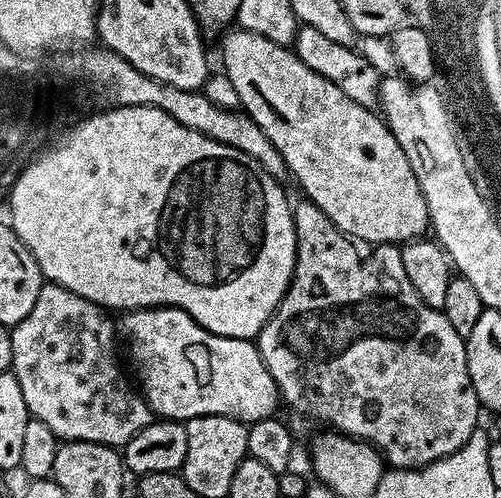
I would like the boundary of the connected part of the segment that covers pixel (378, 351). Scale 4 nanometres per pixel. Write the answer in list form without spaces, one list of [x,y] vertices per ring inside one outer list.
[[[308,198],[302,199],[302,204],[293,208],[293,221],[297,239],[297,257],[293,267],[293,277],[279,306],[255,338],[261,361],[267,366],[271,378],[275,378],[280,403],[284,407],[286,404],[293,411],[294,418],[301,420],[303,431],[309,432],[316,424],[322,424],[320,426],[322,429],[341,432],[357,440],[366,440],[381,453],[386,465],[393,470],[422,468],[439,458],[447,458],[455,454],[455,450],[462,448],[471,438],[471,434],[478,431],[477,415],[482,415],[483,412],[481,405],[477,402],[475,386],[471,386],[471,374],[467,370],[465,337],[455,334],[455,326],[447,322],[442,309],[427,306],[427,302],[423,302],[423,298],[415,294],[415,286],[411,286],[411,281],[407,278],[407,270],[403,270],[403,258],[398,245],[371,245],[358,242],[352,236],[346,236],[335,227],[331,218],[327,218],[327,214],[323,214],[323,210],[319,210],[319,206],[315,206]]]

